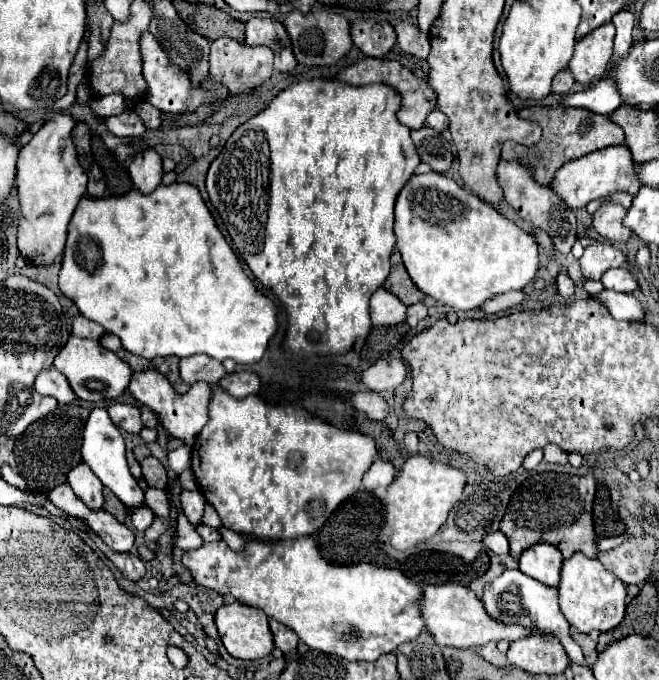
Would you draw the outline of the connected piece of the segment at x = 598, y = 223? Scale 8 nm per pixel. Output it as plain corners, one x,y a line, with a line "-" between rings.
602,204
594,216
592,216
592,226
594,230
608,238
608,240
616,240
616,242
626,242
632,232
622,224
624,218
624,208
620,208
618,204

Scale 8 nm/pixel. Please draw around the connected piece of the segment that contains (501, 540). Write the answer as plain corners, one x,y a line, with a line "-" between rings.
494,532
494,534
488,534
484,538
484,544
494,552
494,554
500,554
500,556
506,556
510,552
510,546
508,546
508,538
502,534
502,532

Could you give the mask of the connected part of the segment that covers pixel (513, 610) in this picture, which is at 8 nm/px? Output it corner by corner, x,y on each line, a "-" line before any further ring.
506,570
502,576
498,576
492,584
488,584
488,588
484,590
484,596
482,596
482,604
486,608
486,612
494,618
494,620
500,620
500,622
518,622
522,626
538,626
540,630
556,636
572,662
580,662
580,664
586,664
580,648
572,642
570,638
570,626
568,622
564,620
564,614
560,612
560,606
558,606
558,588
552,588
552,586
546,586
526,574
522,574
520,570

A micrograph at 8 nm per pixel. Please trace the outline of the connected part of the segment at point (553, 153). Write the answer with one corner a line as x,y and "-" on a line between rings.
530,106
530,108
522,108
518,112
520,118
526,120
534,120
540,124
542,128
542,140
536,146
518,146
516,142
504,142
502,144
502,160
520,160
530,172
532,178
542,184
548,186
554,172
570,160
582,158
590,152
608,148
608,146
618,146
624,144
624,130
620,130
620,126
616,126
608,116
596,114
592,110
586,108
548,108
548,106

